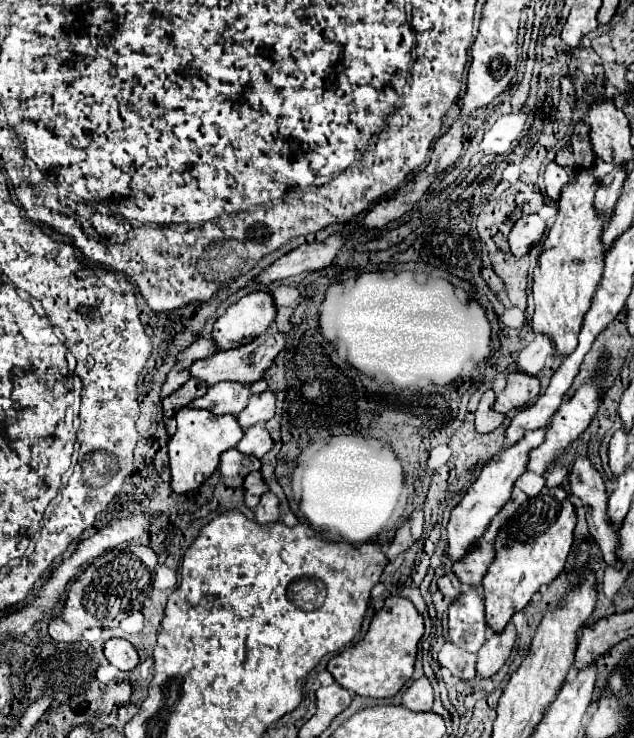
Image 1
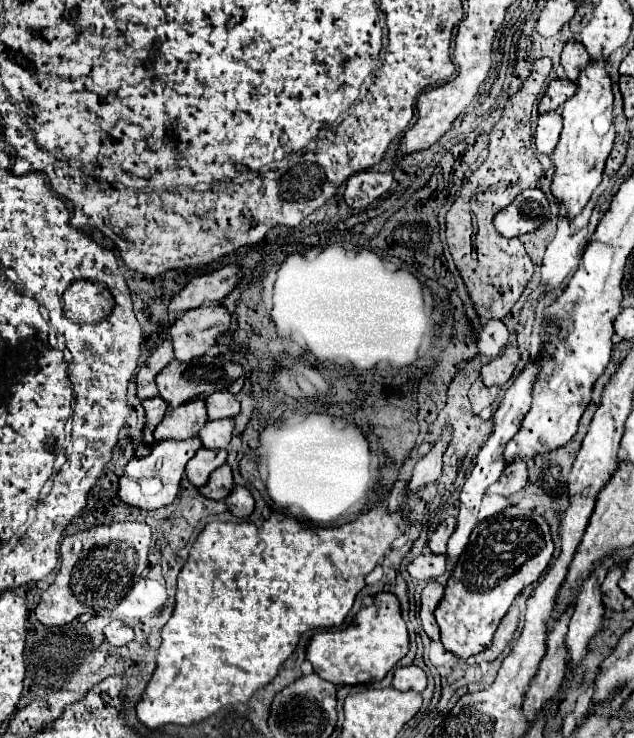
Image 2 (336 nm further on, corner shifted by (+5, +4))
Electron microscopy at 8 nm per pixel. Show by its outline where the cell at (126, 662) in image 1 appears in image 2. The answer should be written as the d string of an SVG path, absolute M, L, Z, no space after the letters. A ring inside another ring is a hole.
M112 621L106 629L104 629L104 635L106 635L106 641L114 647L120 647L120 645L126 645L134 639L134 631L124 625L122 621Z

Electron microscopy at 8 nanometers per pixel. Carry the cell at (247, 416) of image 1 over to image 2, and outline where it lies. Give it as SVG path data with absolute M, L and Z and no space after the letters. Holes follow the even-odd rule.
M216 391L206 397L208 417L210 419L232 419L240 413L240 403L230 391Z

